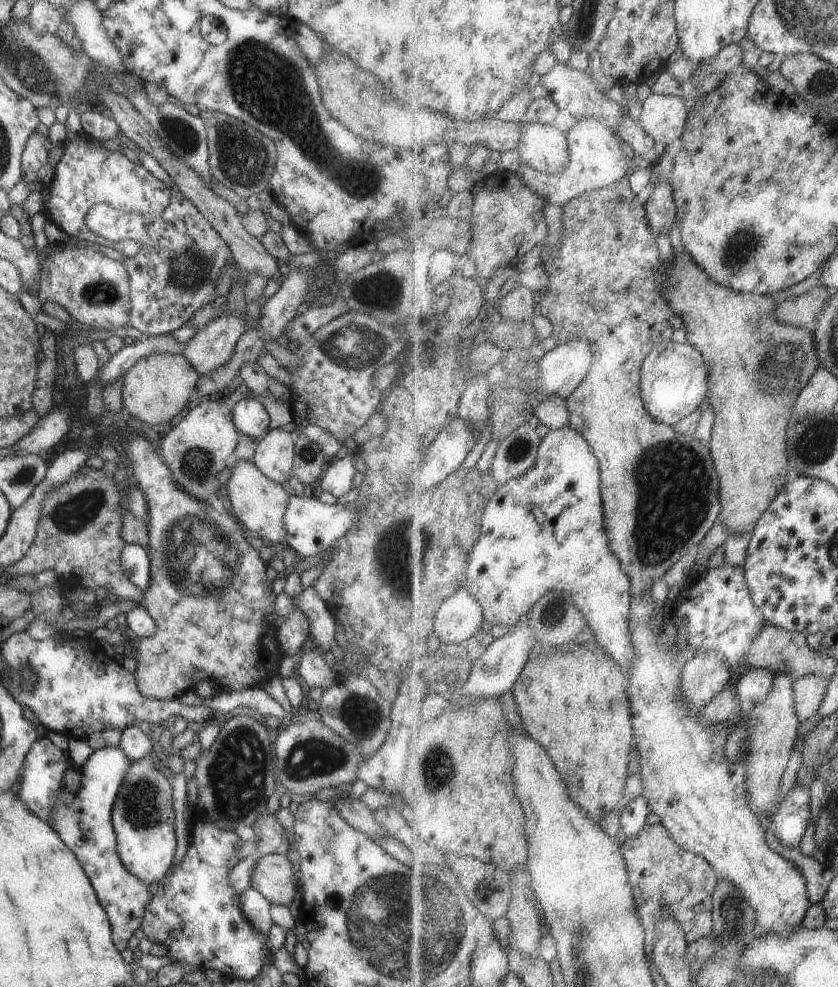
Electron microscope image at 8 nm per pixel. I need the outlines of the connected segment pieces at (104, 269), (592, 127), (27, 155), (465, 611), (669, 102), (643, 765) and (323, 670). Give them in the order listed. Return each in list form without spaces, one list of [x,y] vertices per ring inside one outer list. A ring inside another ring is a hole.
[[[90,246],[74,249],[51,247],[53,251],[41,262],[36,293],[36,296],[39,294],[39,302],[55,302],[75,318],[77,324],[90,326],[91,329],[125,326],[130,312],[129,274],[125,266]]]
[[[593,116],[577,118],[575,128],[571,130],[568,140],[569,166],[559,170],[557,174],[539,174],[531,166],[522,164],[519,168],[519,178],[525,186],[529,186],[540,198],[551,205],[562,207],[581,194],[595,189],[609,190],[615,188],[623,179],[629,178],[627,172],[631,166],[631,152],[622,139],[611,128],[603,126],[601,120]],[[547,182],[547,188],[545,188]]]
[[[35,131],[31,132],[20,157],[20,179],[23,182],[31,184],[38,180],[39,170],[48,162],[47,158],[53,147],[47,137]]]
[[[464,587],[439,608],[434,632],[445,644],[461,644],[480,634],[485,620],[483,606]]]
[[[651,93],[644,100],[638,119],[641,128],[662,147],[682,141],[689,116],[689,107],[683,103],[681,96]]]
[[[649,590],[630,592],[633,604],[637,606],[631,606],[629,616],[635,666],[627,693],[637,742],[635,757],[640,765],[642,794],[647,796],[653,814],[660,817],[678,845],[703,856],[721,878],[737,882],[757,910],[759,924],[767,934],[791,934],[802,926],[805,913],[811,908],[807,880],[797,868],[796,856],[777,854],[765,842],[765,830],[753,814],[751,800],[745,794],[746,766],[744,763],[729,764],[725,758],[730,730],[724,724],[701,724],[681,710],[681,702],[673,700],[679,698],[677,694],[665,694],[665,690],[679,690],[679,678],[686,666],[680,656],[682,642],[667,642],[661,620],[643,620],[663,612],[663,606],[639,606],[653,600]]]
[[[315,647],[312,650],[305,650],[305,653],[298,662],[297,672],[299,678],[311,688],[318,686],[326,690],[338,680],[338,676],[329,670],[320,653]]]

